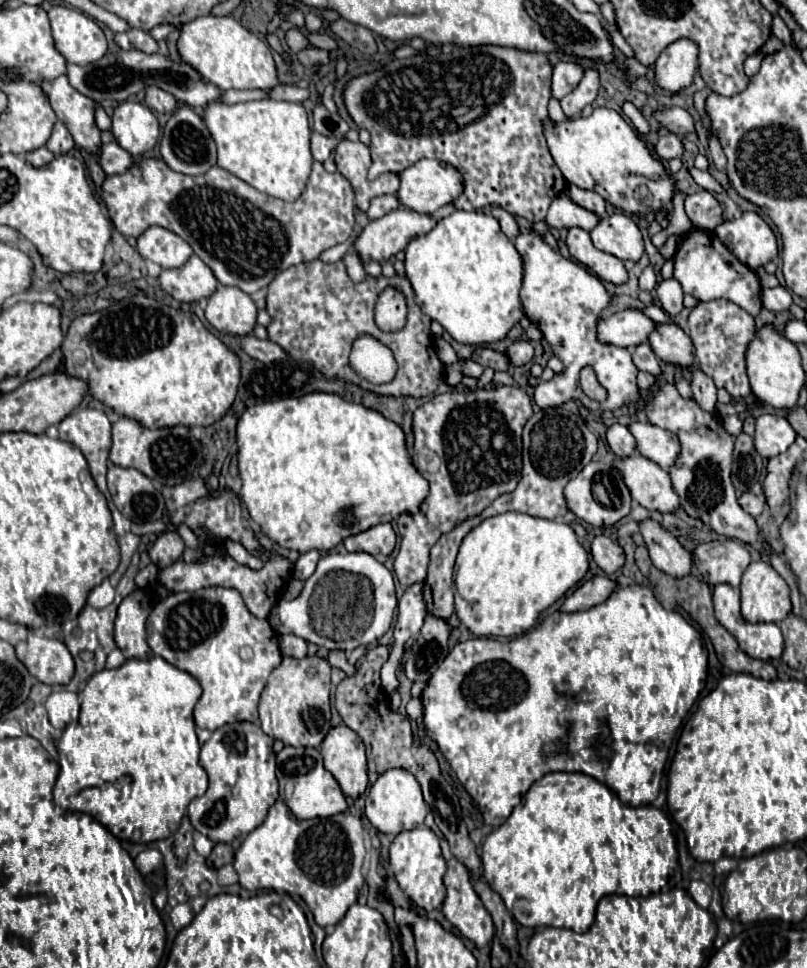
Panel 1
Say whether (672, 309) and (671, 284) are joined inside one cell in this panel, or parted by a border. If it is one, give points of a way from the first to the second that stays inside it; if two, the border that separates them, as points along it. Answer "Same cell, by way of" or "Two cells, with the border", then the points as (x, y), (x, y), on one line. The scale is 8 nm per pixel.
Same cell, by way of (670, 309)

